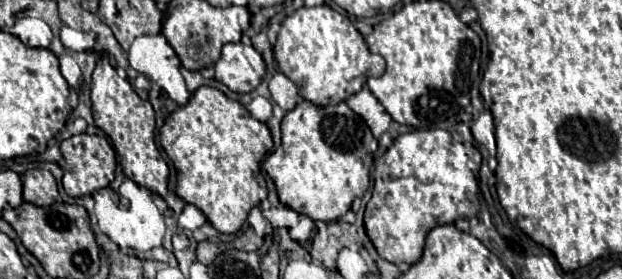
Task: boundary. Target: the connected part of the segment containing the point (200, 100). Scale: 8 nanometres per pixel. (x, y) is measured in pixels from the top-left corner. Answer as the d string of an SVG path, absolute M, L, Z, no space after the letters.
M199 87L187 105L175 109L159 131L159 143L177 169L177 195L201 209L207 221L221 233L237 233L247 221L249 211L267 199L261 161L273 150L273 139L267 125L253 119L251 113L237 101L225 97L215 87Z

